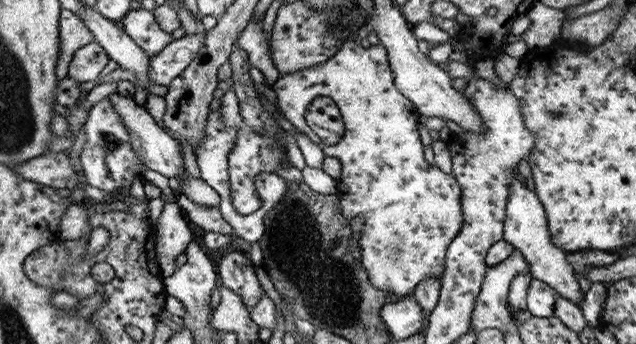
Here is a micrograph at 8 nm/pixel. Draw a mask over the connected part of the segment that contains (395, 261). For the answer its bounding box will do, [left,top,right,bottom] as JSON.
[270,43,462,299]

